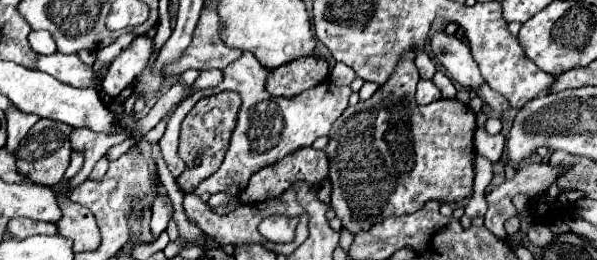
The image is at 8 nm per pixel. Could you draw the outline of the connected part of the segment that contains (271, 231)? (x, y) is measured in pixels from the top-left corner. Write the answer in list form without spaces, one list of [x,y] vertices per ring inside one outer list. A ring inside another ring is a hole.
[[[295,217],[295,219],[265,221],[265,223],[261,223],[261,233],[263,233],[265,239],[275,241],[275,243],[291,243],[293,235],[295,235],[297,223],[299,223],[299,217]]]

